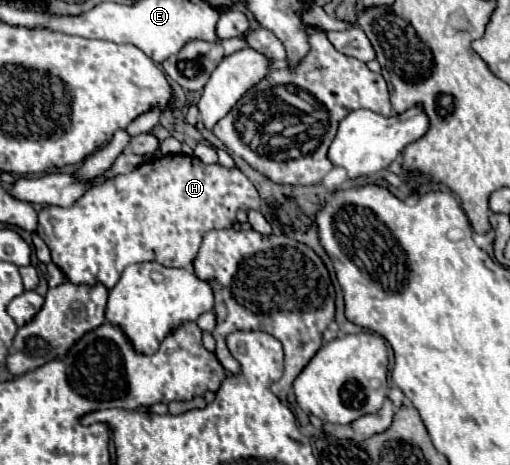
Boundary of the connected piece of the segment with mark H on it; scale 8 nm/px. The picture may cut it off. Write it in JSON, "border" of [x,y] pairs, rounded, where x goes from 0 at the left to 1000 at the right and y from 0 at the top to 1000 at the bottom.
{"border":[[[345,331],[318,335],[275,353],[255,374],[235,374],[212,391],[176,404],[145,443],[90,443],[75,456],[71,503],[82,508],[102,542],[102,563],[129,589],[141,611],[184,615],[200,611],[212,624],[235,602],[251,568],[310,563],[325,576],[373,576],[388,546],[396,508],[420,490],[451,490],[463,477],[467,452],[506,452],[510,422],[498,396],[467,366],[435,361],[431,353],[400,353],[384,335]]]}

